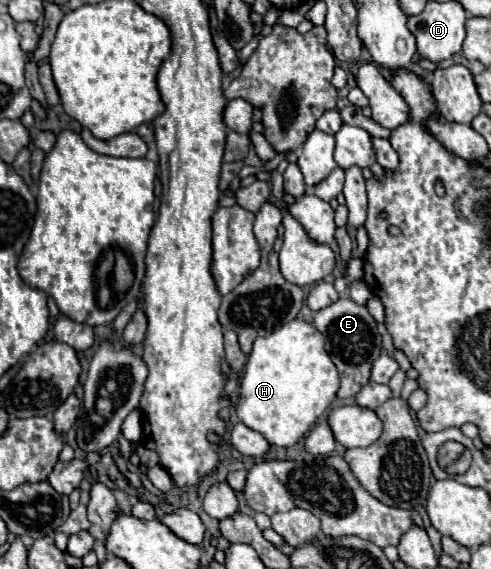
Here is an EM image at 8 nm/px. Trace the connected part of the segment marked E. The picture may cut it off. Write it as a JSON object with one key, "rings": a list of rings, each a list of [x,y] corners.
{"rings":[[[340,298],[332,306],[318,310],[314,316],[314,324],[324,334],[328,354],[340,372],[342,384],[338,390],[338,398],[356,396],[360,392],[360,388],[370,382],[372,362],[382,352],[382,338],[380,338],[374,318],[366,310],[366,306],[360,306],[350,298]]]}

